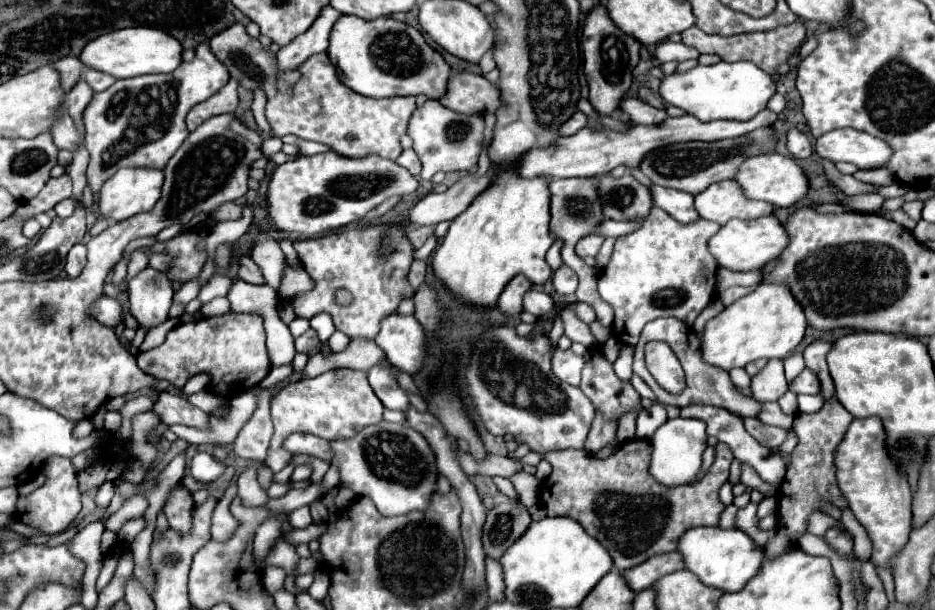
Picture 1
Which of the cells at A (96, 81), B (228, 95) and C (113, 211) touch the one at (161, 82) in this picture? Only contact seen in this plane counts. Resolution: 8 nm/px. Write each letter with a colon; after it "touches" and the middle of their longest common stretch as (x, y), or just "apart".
A: touches (106, 88)
B: touches (203, 101)
C: touches (127, 166)

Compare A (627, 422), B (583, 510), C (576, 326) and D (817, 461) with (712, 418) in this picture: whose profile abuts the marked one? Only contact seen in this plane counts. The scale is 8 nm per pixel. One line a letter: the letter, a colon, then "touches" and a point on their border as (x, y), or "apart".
A: apart
B: touches (728, 447)
C: apart
D: touches (784, 475)

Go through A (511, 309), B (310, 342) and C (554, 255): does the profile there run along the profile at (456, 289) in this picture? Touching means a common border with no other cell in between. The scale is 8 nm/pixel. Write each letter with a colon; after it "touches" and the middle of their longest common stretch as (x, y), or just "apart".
A: touches (510, 280)
B: apart
C: touches (546, 258)

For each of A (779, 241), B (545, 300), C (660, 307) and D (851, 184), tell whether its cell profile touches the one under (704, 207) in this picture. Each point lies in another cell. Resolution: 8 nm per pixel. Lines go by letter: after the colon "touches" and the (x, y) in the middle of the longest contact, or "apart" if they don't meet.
A: touches (746, 219)
B: apart
C: touches (710, 220)
D: apart

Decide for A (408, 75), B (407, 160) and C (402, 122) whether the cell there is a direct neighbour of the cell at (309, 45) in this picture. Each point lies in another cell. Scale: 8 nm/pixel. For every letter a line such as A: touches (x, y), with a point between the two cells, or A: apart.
A: touches (331, 31)
B: apart
C: touches (300, 64)

